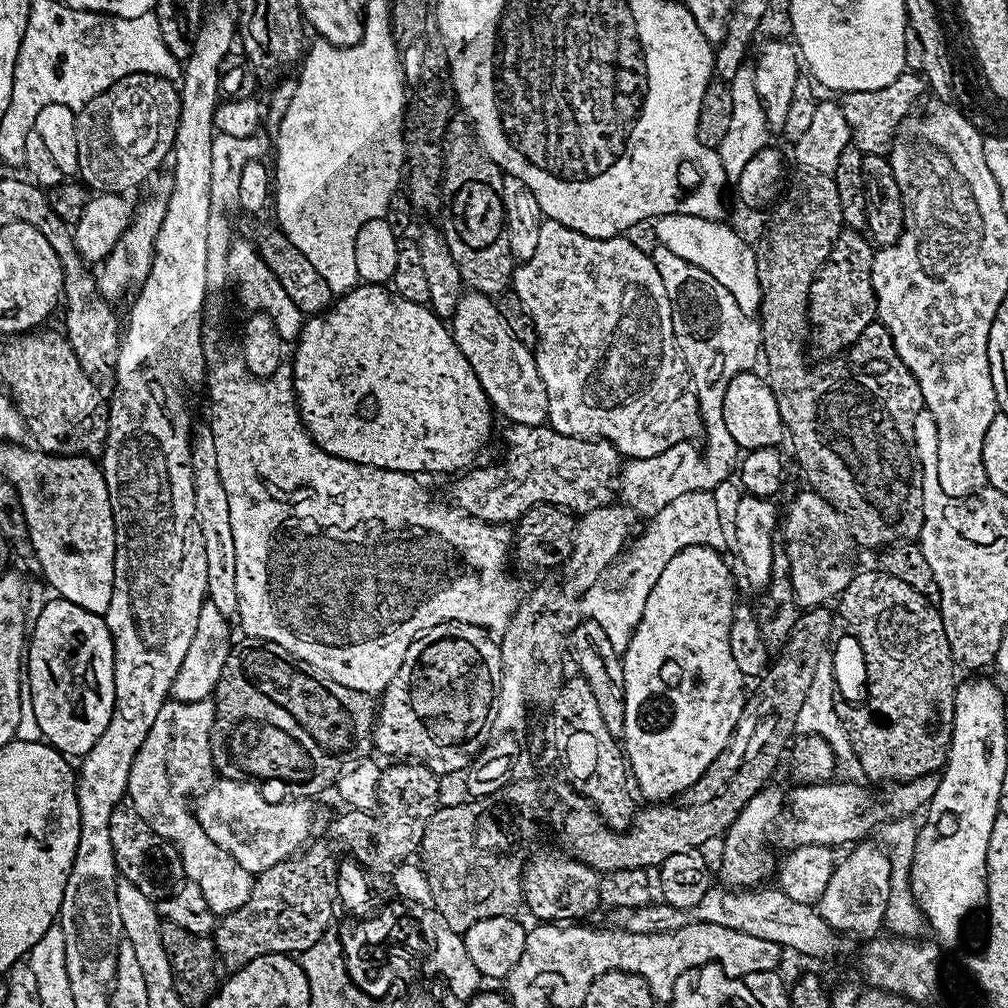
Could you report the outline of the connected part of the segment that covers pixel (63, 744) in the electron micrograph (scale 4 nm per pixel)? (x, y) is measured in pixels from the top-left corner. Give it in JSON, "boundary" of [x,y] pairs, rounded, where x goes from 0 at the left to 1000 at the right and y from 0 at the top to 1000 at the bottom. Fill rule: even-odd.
{"boundary":[[[52,593],[45,597],[35,608],[26,639],[26,690],[34,700],[41,731],[64,750],[82,752],[101,732],[113,704],[113,641],[106,614],[68,595]]]}

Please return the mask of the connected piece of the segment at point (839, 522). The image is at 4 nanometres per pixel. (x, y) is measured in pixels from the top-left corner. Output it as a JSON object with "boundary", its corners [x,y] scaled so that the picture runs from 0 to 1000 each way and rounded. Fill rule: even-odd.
{"boundary":[[[797,486],[784,500],[780,510],[780,518],[776,520],[776,534],[780,536],[780,552],[782,558],[782,572],[786,581],[786,588],[789,590],[791,600],[798,605],[814,602],[822,598],[823,593],[832,592],[839,581],[843,579],[849,568],[849,548],[851,541],[845,532],[834,511],[831,510],[821,496],[815,494],[811,488]]]}

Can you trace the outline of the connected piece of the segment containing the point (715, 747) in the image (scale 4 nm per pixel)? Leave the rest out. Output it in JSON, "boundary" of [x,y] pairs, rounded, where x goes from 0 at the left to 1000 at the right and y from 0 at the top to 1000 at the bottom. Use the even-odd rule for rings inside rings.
{"boundary":[[[689,540],[684,544],[678,544],[665,558],[661,558],[661,565],[657,565],[657,570],[653,572],[653,577],[649,577],[649,585],[645,585],[645,593],[641,593],[641,605],[617,649],[619,660],[619,691],[621,692],[621,716],[619,717],[619,729],[617,731],[617,741],[621,747],[626,773],[630,781],[635,781],[634,789],[640,790],[643,796],[663,796],[688,780],[692,772],[716,748],[716,744],[722,741],[722,733],[730,725],[730,718],[734,714],[734,709],[738,707],[738,696],[740,686],[739,671],[732,665],[732,657],[728,657],[728,648],[724,646],[724,617],[732,598],[730,583],[726,580],[726,567],[722,564],[720,557],[714,553],[715,549],[709,544],[702,544],[698,540]]]}

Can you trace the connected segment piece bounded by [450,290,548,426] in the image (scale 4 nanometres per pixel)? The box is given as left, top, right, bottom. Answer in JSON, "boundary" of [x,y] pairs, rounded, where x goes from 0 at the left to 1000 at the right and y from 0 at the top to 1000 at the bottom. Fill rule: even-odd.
{"boundary":[[[461,289],[446,315],[446,328],[448,334],[452,337],[454,347],[458,347],[462,359],[466,359],[478,387],[483,391],[485,399],[495,412],[497,409],[504,416],[504,419],[521,421],[522,423],[534,423],[543,418],[544,396],[542,395],[542,383],[534,371],[529,346],[523,341],[514,339],[514,335],[510,335],[510,331],[502,323],[502,319],[496,314],[495,305],[490,301],[489,295],[479,294],[477,290]]]}

